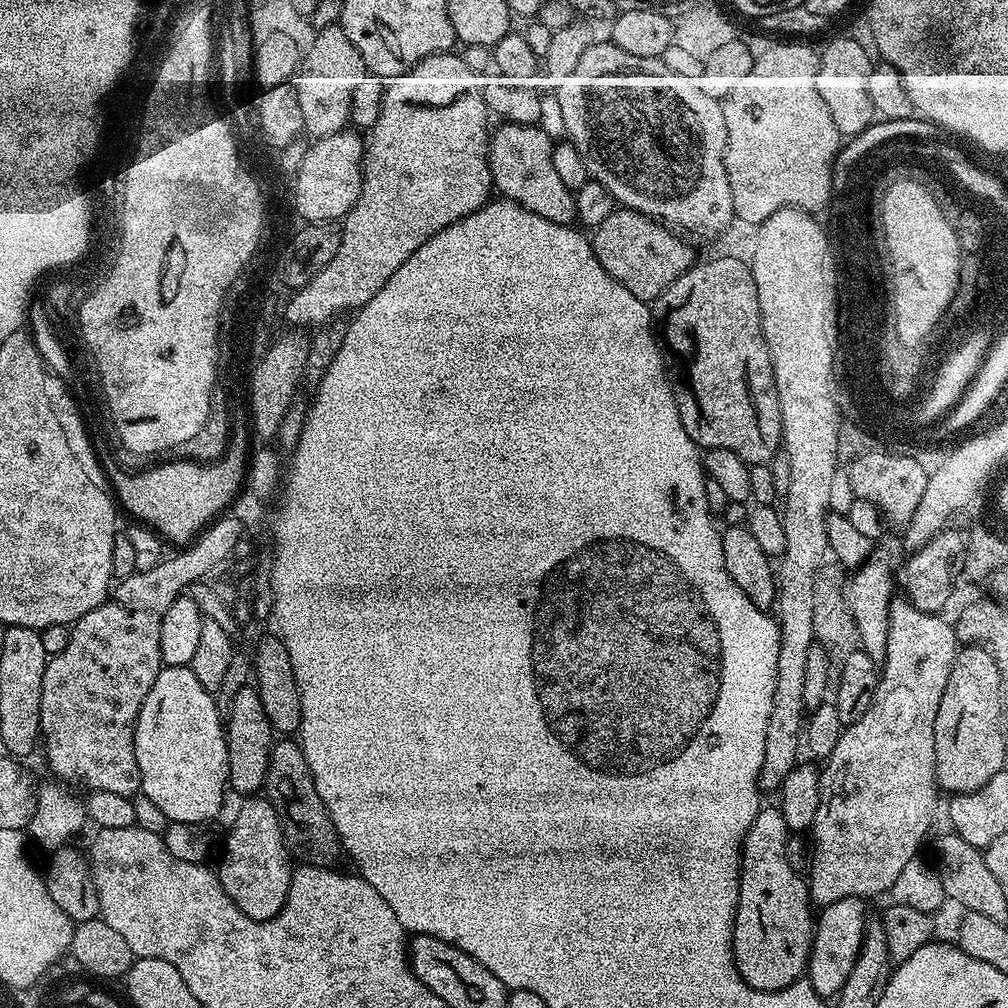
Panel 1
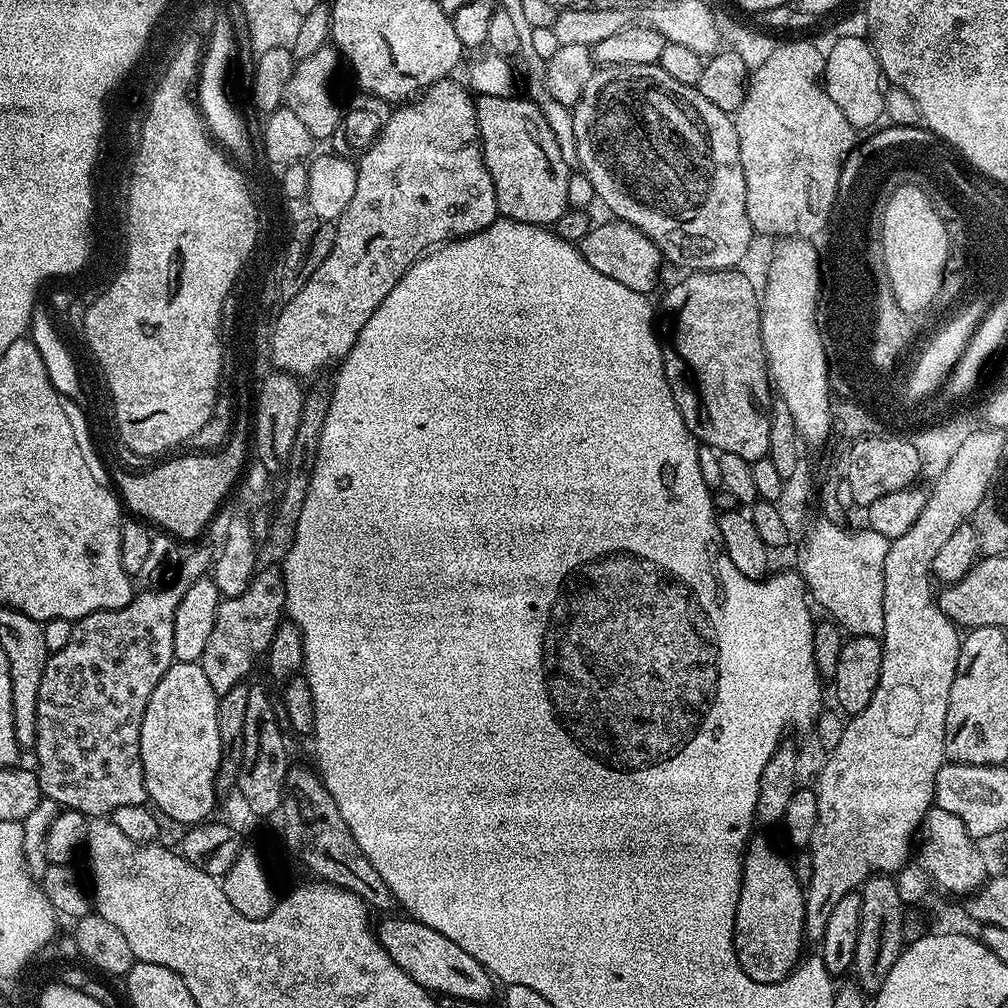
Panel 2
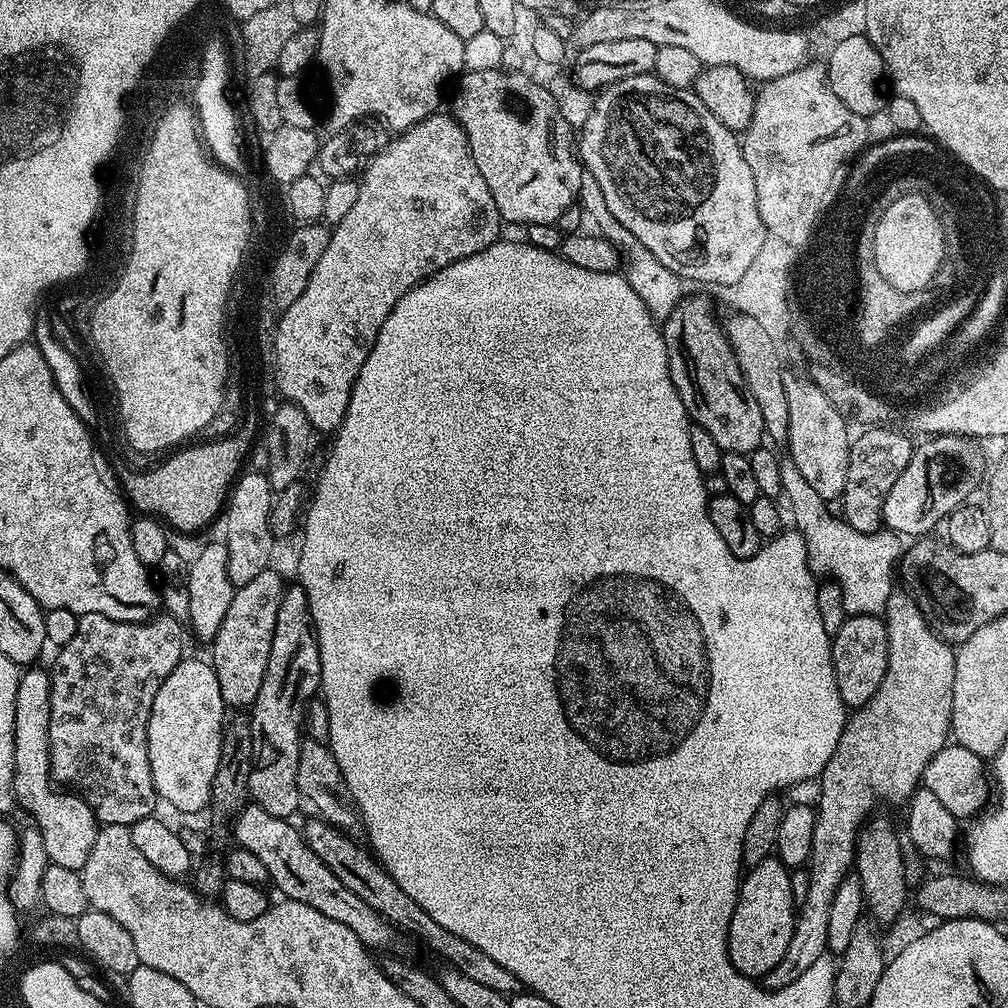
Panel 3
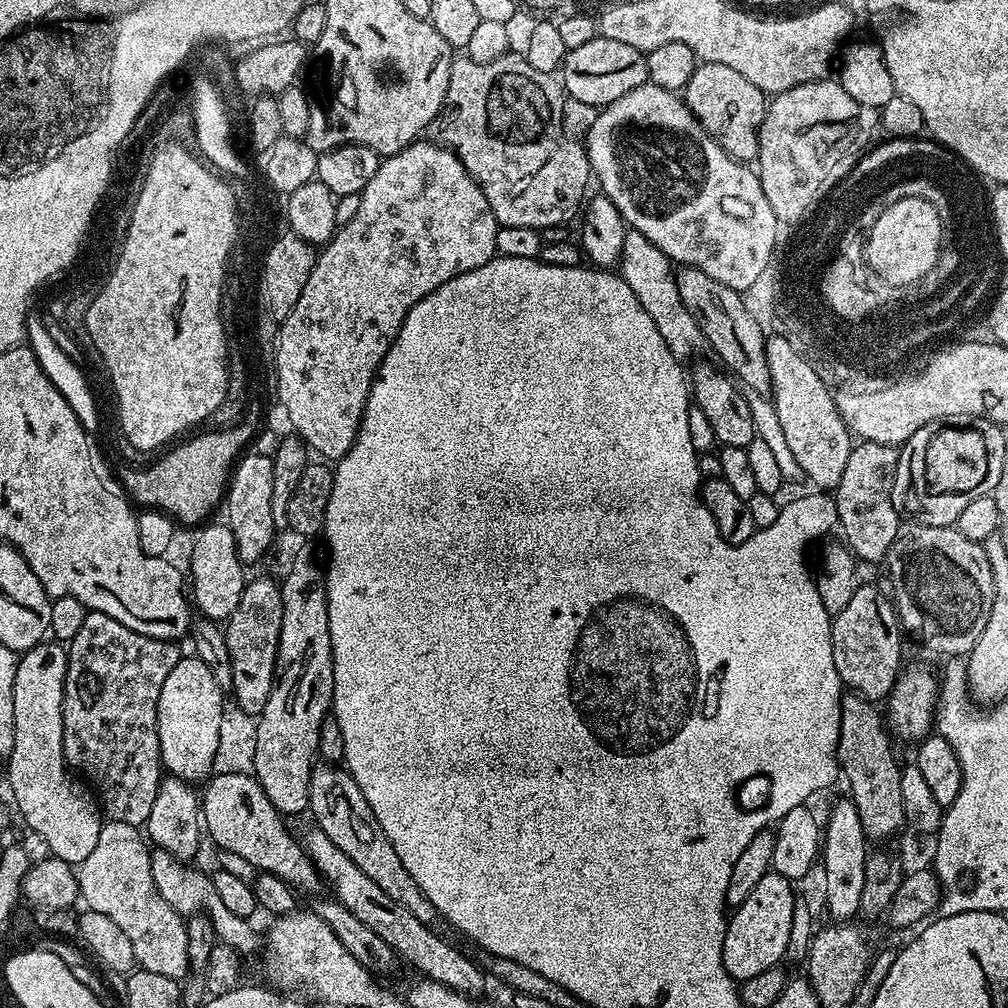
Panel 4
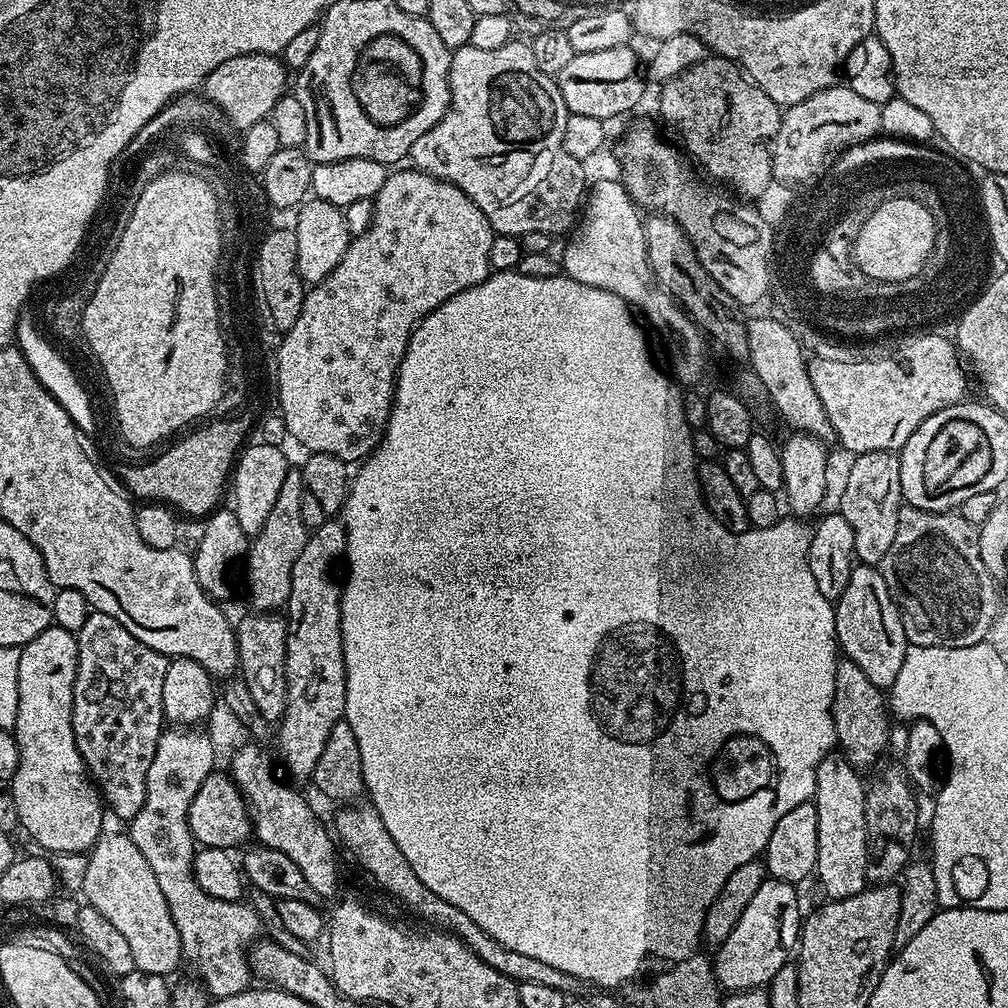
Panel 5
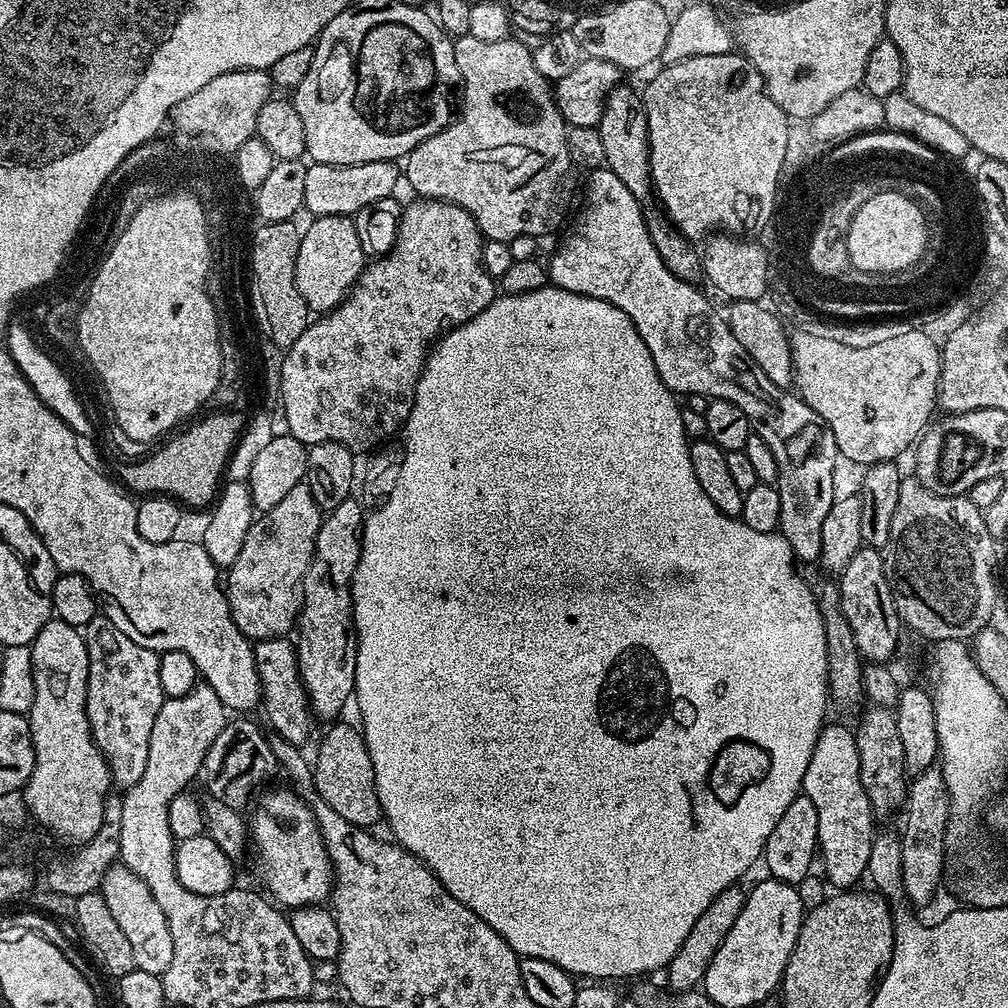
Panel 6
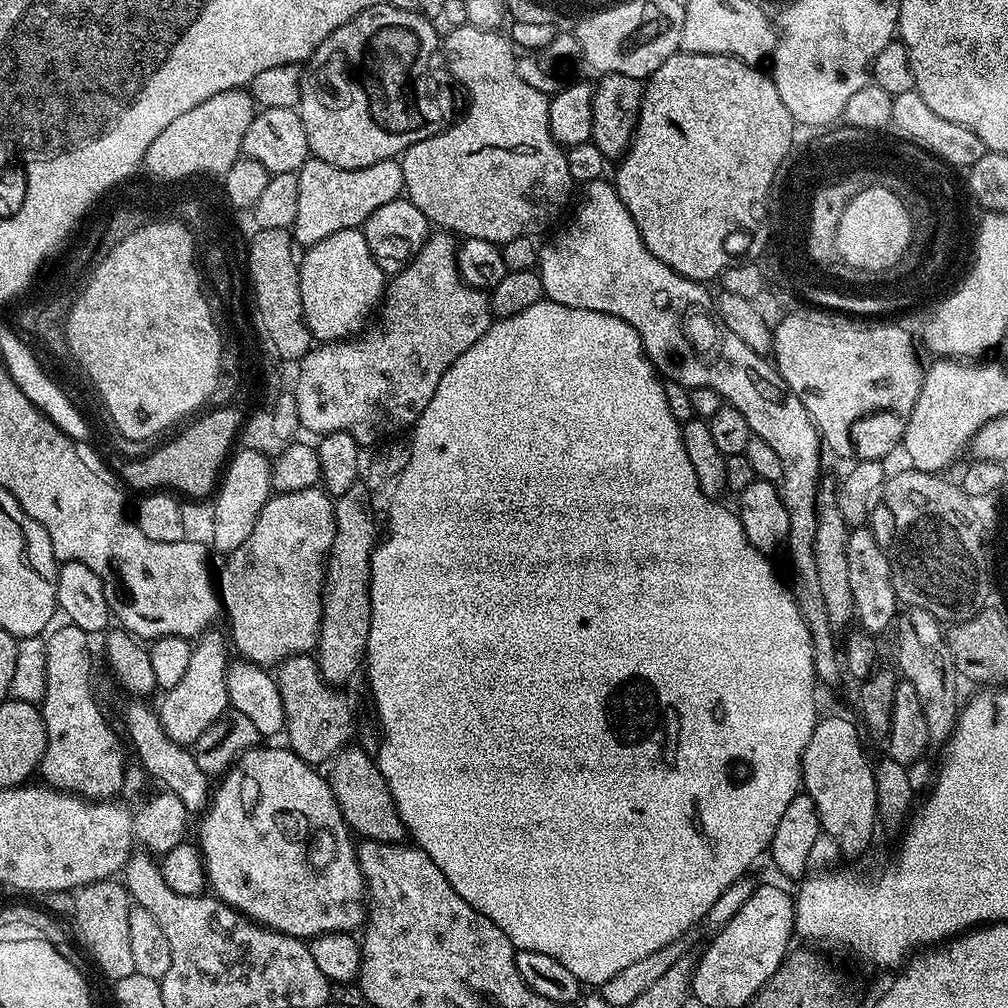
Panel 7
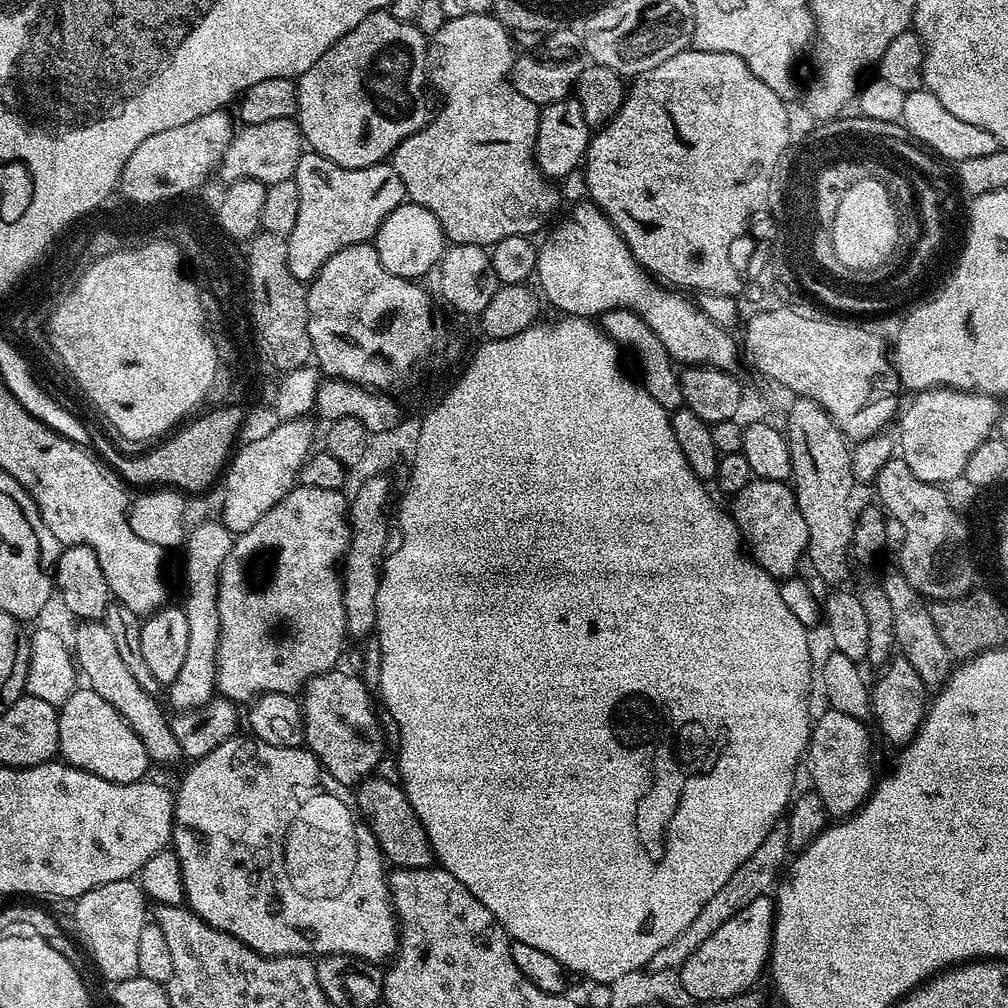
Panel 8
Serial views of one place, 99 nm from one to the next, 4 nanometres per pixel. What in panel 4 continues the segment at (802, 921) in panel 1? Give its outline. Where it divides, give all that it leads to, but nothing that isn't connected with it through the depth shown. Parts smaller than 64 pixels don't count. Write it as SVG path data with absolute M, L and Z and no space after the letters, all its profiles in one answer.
M771 871L750 890L746 902L742 902L727 917L728 929L722 946L722 962L737 982L754 978L766 970L777 967L784 960L784 951L790 942L790 926L794 918L794 902L797 893L792 892L793 881Z

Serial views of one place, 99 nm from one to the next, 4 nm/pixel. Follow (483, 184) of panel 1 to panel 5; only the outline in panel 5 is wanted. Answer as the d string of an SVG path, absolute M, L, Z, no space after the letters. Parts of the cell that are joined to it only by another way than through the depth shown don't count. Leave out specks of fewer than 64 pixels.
M411 166L404 167L389 171L386 182L372 200L370 226L361 236L355 237L349 243L342 262L338 262L338 266L334 266L334 270L321 284L309 287L305 291L298 322L294 322L294 326L290 326L290 330L284 334L280 349L277 351L277 376L280 383L276 388L275 399L280 400L278 415L284 419L288 436L296 439L302 447L308 448L309 453L334 454L334 458L345 462L353 462L352 460L360 462L371 456L372 451L384 436L388 425L388 419L392 413L392 402L396 395L396 374L400 370L400 363L408 349L408 339L412 336L417 324L422 318L426 318L426 314L430 314L435 308L442 306L442 302L454 298L454 294L458 294L470 286L478 286L490 275L488 263L490 262L490 242L494 233L486 214L482 214L482 210L478 210L478 206L474 206L472 199L466 194L462 194L462 190L458 190L458 186L434 178L425 172L419 172Z

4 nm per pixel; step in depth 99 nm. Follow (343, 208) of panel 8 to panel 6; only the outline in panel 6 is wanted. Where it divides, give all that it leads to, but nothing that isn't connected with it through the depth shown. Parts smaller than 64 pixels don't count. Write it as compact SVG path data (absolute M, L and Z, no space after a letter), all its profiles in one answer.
M391 160L382 162L362 162L361 164L308 164L306 170L306 198L304 208L318 216L350 216L355 217L362 206L370 206L370 202L378 202L378 198L386 198L397 190L396 183L401 183L402 168Z

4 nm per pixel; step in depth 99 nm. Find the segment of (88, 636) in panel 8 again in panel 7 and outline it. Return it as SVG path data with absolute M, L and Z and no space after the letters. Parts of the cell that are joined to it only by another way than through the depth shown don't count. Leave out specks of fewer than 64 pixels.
M132 698L129 699L127 702L129 704L126 705L124 708L124 728L126 731L128 731L128 740L129 740L129 741L127 740L127 743L130 745L130 748L131 748L130 743L132 743L132 748L134 751L136 751L136 756L138 759L140 759L141 766L144 767L145 770L148 771L149 774L152 775L154 779L161 780L161 782L164 783L161 785L163 785L163 787L167 789L167 791L172 792L174 795L176 795L178 799L182 801L182 806L186 806L186 810L188 811L189 814L203 813L210 799L210 777L200 769L200 767L198 766L198 762L196 761L195 755L193 755L193 753L189 751L189 749L185 747L185 745L179 744L178 742L174 742L170 737L168 737L168 735L166 734L166 730L162 726L162 722L160 721L159 711L157 711L157 709L153 707L153 705L151 708L151 706L148 705L148 702L145 702L143 699L140 698Z

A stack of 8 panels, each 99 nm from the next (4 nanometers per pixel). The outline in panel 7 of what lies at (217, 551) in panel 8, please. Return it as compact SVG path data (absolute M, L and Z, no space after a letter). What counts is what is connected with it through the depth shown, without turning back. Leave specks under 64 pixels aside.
M213 626L209 628L207 632L202 633L201 636L195 637L194 643L192 644L192 653L190 654L190 662L188 663L187 669L185 670L183 677L181 678L180 681L178 681L178 686L174 686L173 688L167 689L167 691L163 693L164 701L162 701L161 704L158 704L160 721L162 722L162 726L166 730L166 734L174 742L178 742L179 744L183 744L185 746L195 745L195 742L198 739L198 737L200 737L200 735L202 735L206 730L206 726L210 726L211 724L213 724L215 720L218 719L220 715L222 715L223 712L229 711L230 708L228 702L228 687L226 686L226 678L228 677L228 666L230 663L230 656L227 656L227 652L228 652L228 648L230 652L230 646L229 643L226 641L225 633L223 636L223 634L220 633L218 629L219 627Z

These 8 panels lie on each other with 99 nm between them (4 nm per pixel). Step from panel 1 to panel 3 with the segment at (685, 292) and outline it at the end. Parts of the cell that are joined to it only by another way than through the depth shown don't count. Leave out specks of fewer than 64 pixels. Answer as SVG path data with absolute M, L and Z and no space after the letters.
M685 295L662 322L668 351L670 378L686 406L692 424L702 426L723 452L751 454L765 439L758 402L748 393L742 370L734 358L728 337L712 317L712 304L704 296Z

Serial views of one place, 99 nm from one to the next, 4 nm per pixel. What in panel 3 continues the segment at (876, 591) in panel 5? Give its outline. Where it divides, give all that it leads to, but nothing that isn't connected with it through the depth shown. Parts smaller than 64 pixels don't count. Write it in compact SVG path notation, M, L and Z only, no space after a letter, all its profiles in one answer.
M879 615L855 616L845 619L842 630L831 637L832 665L834 678L838 682L838 694L844 707L855 710L866 706L874 694L878 694L878 686L882 686L882 678L886 678L886 662L888 661L888 628Z

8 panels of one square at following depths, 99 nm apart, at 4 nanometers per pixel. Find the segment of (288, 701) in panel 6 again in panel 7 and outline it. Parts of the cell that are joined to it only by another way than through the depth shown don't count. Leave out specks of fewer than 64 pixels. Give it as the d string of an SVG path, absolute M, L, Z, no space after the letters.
M312 654L303 656L291 656L286 658L275 669L274 679L278 686L278 694L282 694L282 706L284 707L283 735L288 736L287 747L298 754L307 764L313 766L327 765L337 752L349 747L352 736L352 708L348 700L343 696L339 687L327 684L316 665L316 657Z

